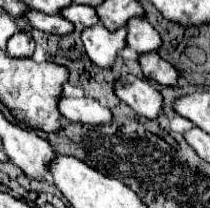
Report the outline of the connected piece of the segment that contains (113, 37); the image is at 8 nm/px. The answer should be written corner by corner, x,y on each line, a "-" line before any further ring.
95,24
91,28
85,28
81,32
81,40
85,44
85,52
101,68
107,68
115,62
117,52
125,48
125,36
127,30
121,26
117,30
107,30
103,24

